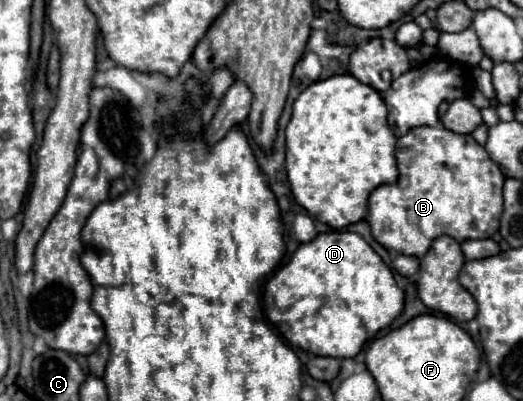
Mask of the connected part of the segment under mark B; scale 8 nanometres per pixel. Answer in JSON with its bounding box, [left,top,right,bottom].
[367,127,503,259]

